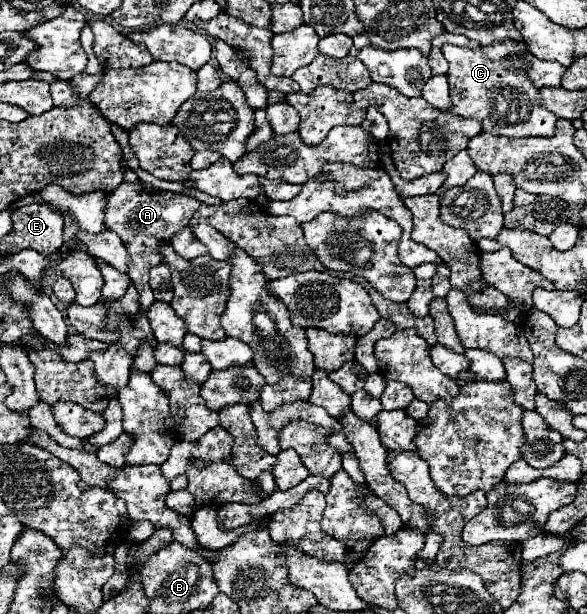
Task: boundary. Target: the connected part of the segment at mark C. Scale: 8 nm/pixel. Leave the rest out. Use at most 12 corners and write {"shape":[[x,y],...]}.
{"shape":[[525,42],[445,44],[451,112],[483,132],[555,134],[523,70],[501,60]]}

